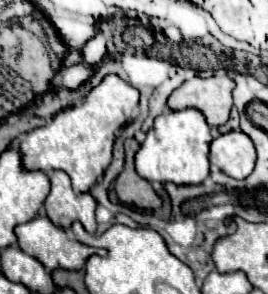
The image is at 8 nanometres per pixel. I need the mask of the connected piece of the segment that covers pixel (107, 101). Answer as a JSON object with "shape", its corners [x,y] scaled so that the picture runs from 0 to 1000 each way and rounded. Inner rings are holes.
{"shape":[[[396,255],[299,357],[254,364],[201,391],[187,418],[97,452],[75,480],[82,554],[97,575],[231,575],[261,595],[269,636],[291,656],[336,650],[336,636],[388,595],[418,548],[418,493],[433,480],[433,439],[448,439],[515,357],[522,310],[470,282],[448,255]]]}

